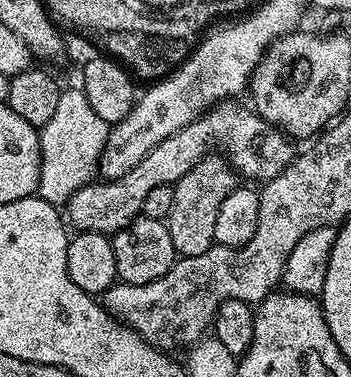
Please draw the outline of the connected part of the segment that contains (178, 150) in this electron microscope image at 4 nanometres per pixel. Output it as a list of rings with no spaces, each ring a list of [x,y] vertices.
[[[239,100],[221,102],[195,122],[173,132],[169,140],[161,140],[161,144],[150,150],[145,160],[133,168],[133,172],[125,172],[125,176],[110,180],[92,180],[81,187],[68,200],[65,214],[70,225],[76,226],[76,231],[95,230],[99,234],[114,236],[134,218],[142,215],[145,196],[149,196],[151,189],[179,182],[189,168],[196,166],[212,152],[222,152],[231,163],[232,170],[242,177],[244,174],[247,177],[244,179],[262,184],[273,180],[273,176],[280,174],[295,159],[297,147],[291,142],[294,141],[288,135],[265,121],[250,105],[242,106]]]

